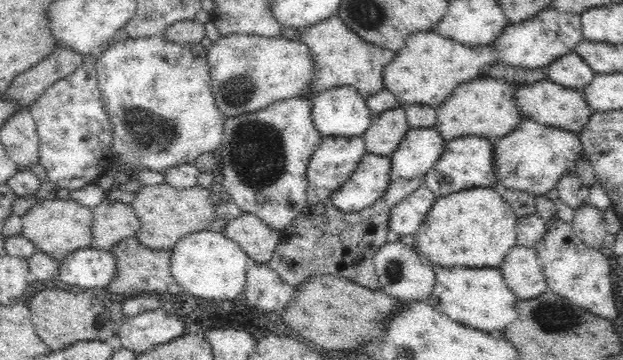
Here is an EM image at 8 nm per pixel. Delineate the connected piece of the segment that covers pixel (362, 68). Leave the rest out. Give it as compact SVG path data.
M337 16L301 29L299 38L296 40L306 44L311 56L315 59L315 76L312 77L311 86L306 93L302 94L306 99L312 99L327 88L339 86L352 86L361 96L371 96L374 92L384 88L383 68L396 55L395 51L369 44L359 38Z

